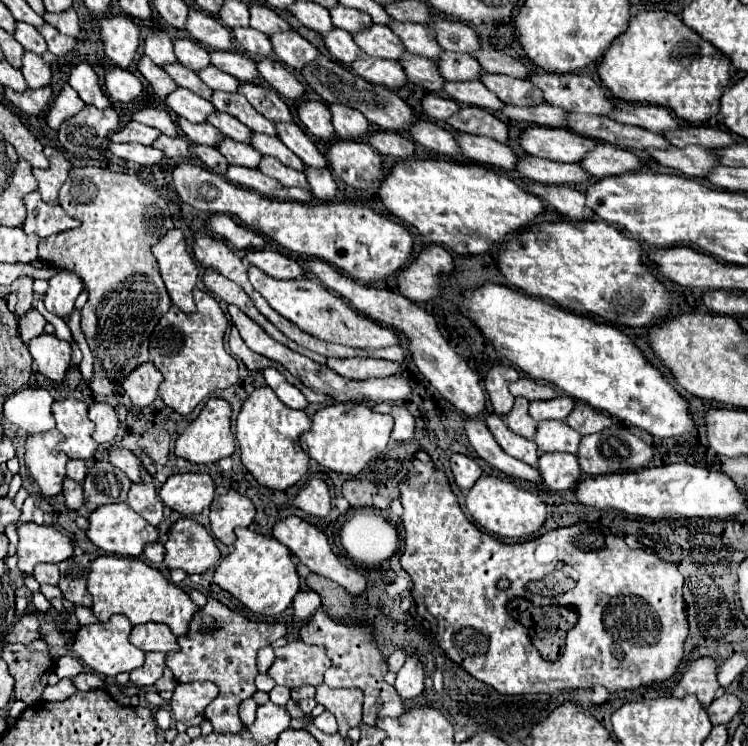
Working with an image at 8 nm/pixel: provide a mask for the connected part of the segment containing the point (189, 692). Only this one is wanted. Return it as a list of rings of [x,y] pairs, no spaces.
[[[213,682],[177,684],[171,700],[173,718],[187,726],[199,726],[205,718],[203,712],[207,704],[211,704],[215,696],[217,696],[217,686]]]

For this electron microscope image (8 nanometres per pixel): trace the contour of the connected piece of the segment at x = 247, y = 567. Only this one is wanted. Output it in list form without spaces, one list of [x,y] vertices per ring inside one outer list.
[[[235,528],[237,540],[233,544],[233,552],[219,562],[213,582],[223,588],[225,592],[229,592],[231,596],[235,596],[243,606],[247,606],[249,610],[257,612],[257,614],[265,614],[265,616],[275,616],[281,614],[293,600],[293,596],[299,592],[299,576],[295,570],[295,564],[291,562],[291,552],[275,538],[251,532],[249,528]]]

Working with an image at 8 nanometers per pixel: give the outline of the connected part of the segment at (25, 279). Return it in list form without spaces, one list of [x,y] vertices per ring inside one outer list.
[[[21,276],[9,286],[11,294],[15,294],[17,304],[15,304],[15,314],[21,316],[31,308],[33,302],[33,278],[31,276]]]

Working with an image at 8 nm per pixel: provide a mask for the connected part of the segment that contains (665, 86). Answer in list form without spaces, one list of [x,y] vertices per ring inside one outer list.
[[[639,12],[631,18],[627,32],[617,36],[613,44],[605,50],[605,56],[599,64],[599,78],[613,92],[615,98],[625,102],[639,104],[657,104],[669,108],[677,118],[689,124],[703,124],[711,116],[719,114],[719,100],[725,92],[725,86],[731,80],[731,62],[723,52],[715,50],[707,40],[697,32],[687,28],[671,12]]]

